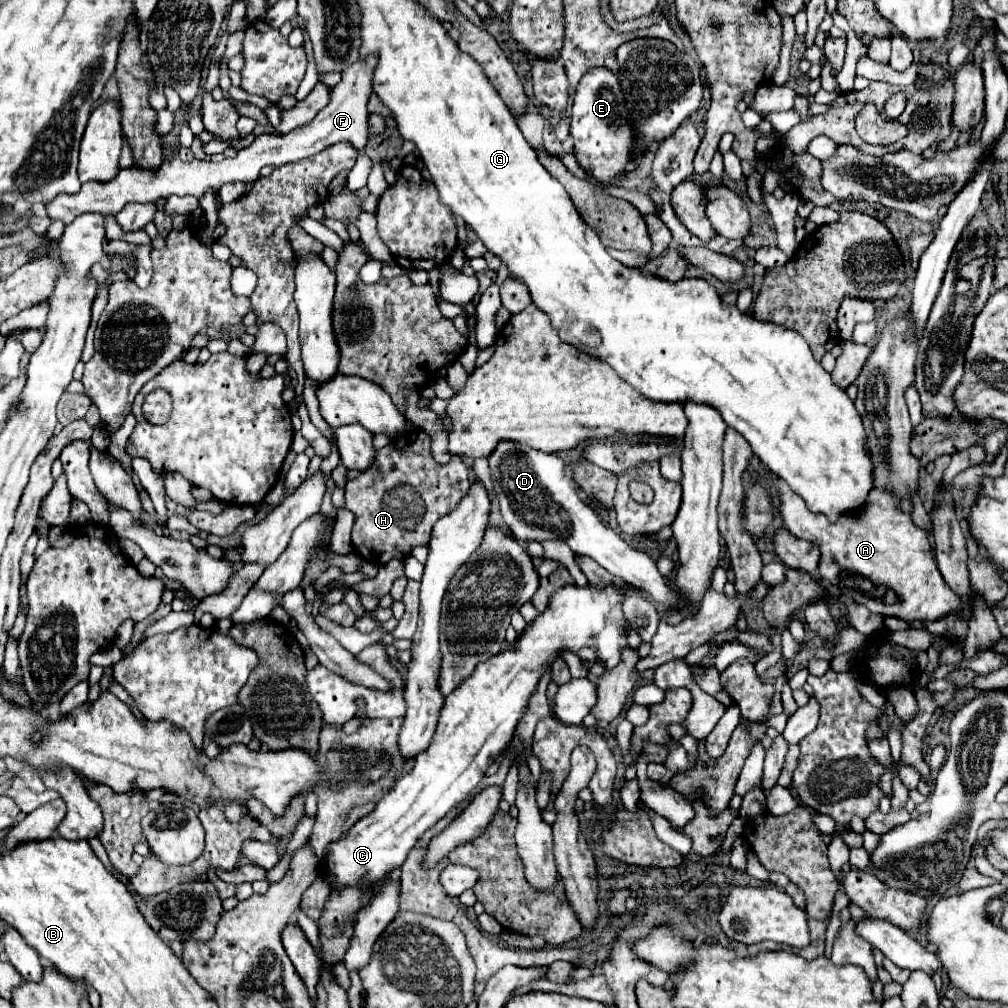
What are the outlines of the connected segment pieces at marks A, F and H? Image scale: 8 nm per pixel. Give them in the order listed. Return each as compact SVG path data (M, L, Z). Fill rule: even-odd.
M772 478L778 490L780 516L784 526L796 538L808 540L820 548L818 570L824 582L838 586L840 600L864 604L870 612L910 620L936 620L960 608L960 598L946 586L934 562L928 534L918 528L908 514L898 512L896 500L878 488L868 494L864 508L830 522L824 514L810 512L804 500L796 496L784 480Z
M368 56L366 62L356 62L342 72L342 80L332 88L330 104L322 108L316 118L310 120L304 128L296 128L296 132L288 132L284 136L264 134L254 140L252 146L242 148L236 158L224 158L222 162L208 162L208 160L192 160L182 162L180 158L164 160L164 164L156 170L146 168L126 168L120 170L116 178L108 180L108 184L100 182L86 182L82 184L80 192L76 194L60 194L50 204L46 204L46 212L52 220L62 220L70 224L76 216L84 212L98 212L98 214L116 214L130 202L154 202L156 198L168 198L172 194L178 196L196 196L202 198L208 190L218 190L226 182L236 180L250 180L258 178L260 168L264 166L282 166L288 162L298 162L308 156L322 152L324 148L350 142L354 148L364 148L368 138L368 110L366 102L372 94L372 70L376 66L376 58Z
M416 428L402 436L400 442L380 448L372 468L346 484L346 508L356 516L352 548L362 560L382 566L392 558L410 556L416 546L428 546L436 520L452 512L468 492L470 480L462 456L452 456L446 464L438 464L430 444L430 434Z

